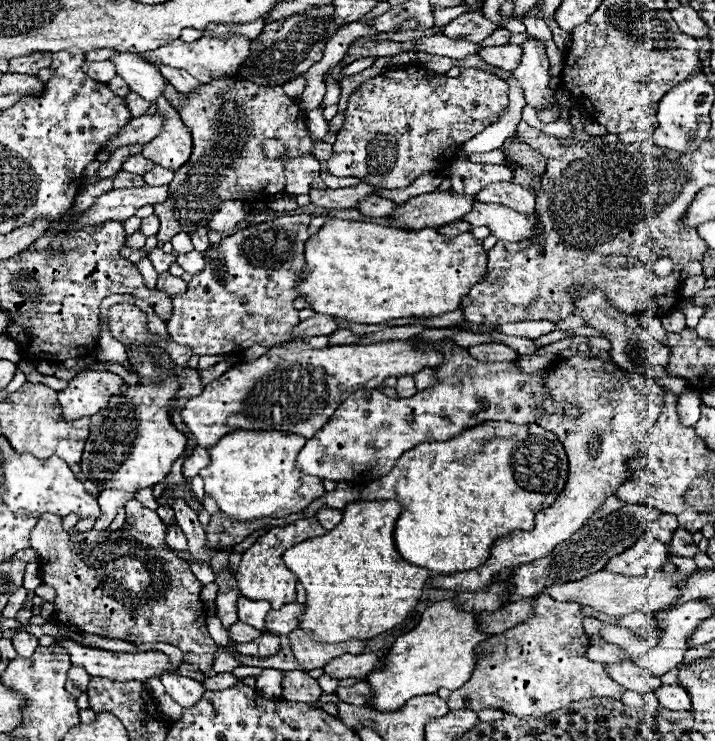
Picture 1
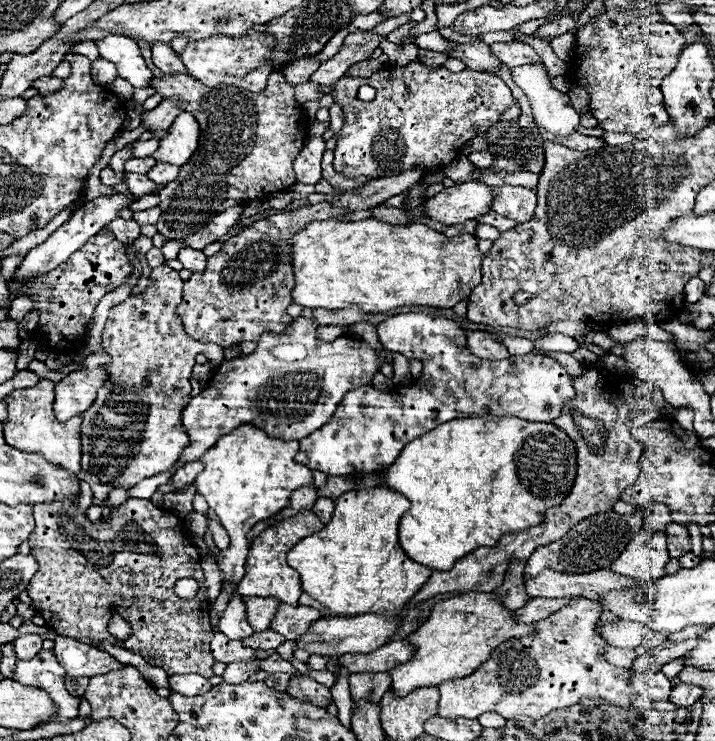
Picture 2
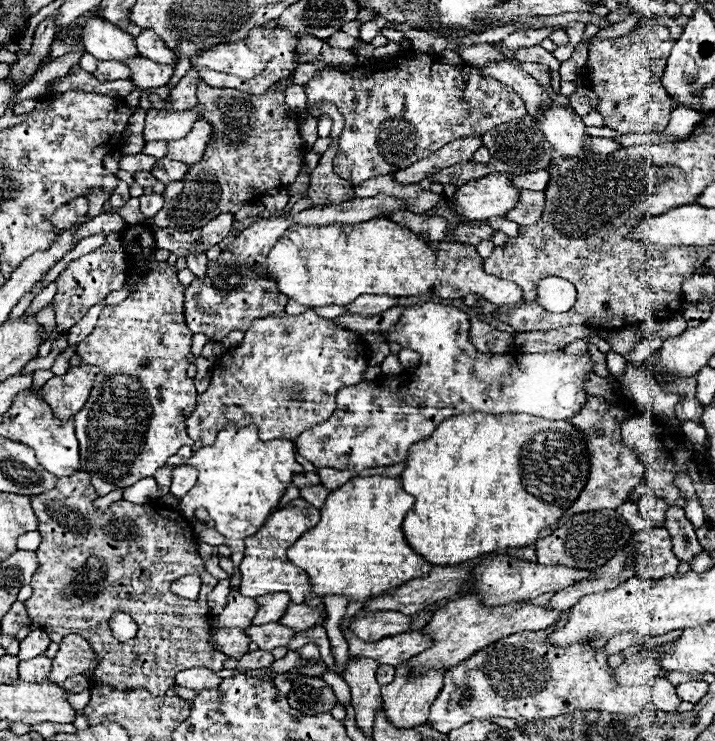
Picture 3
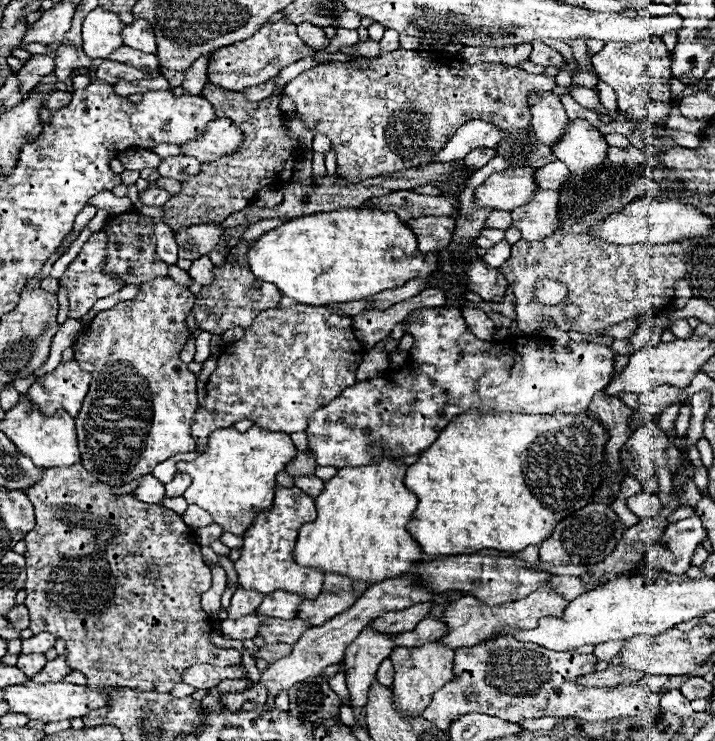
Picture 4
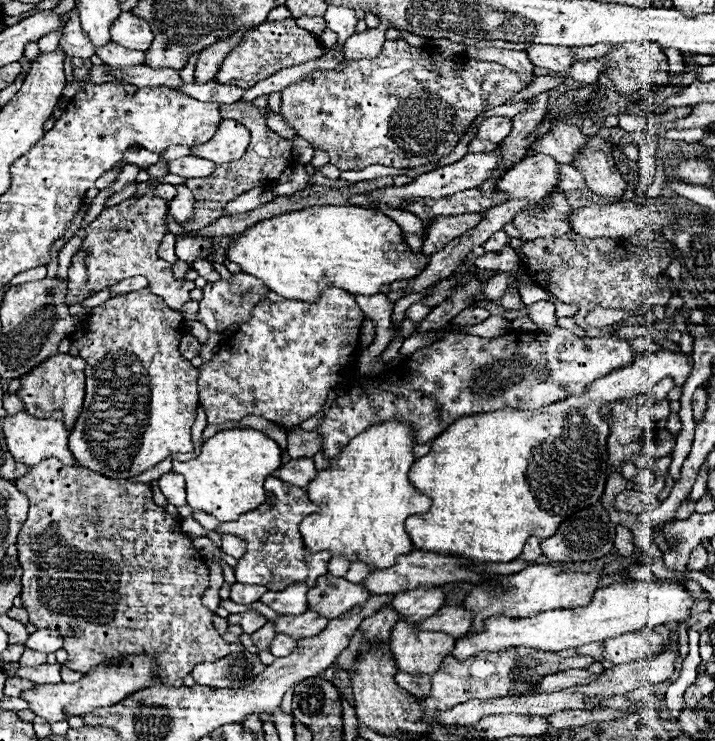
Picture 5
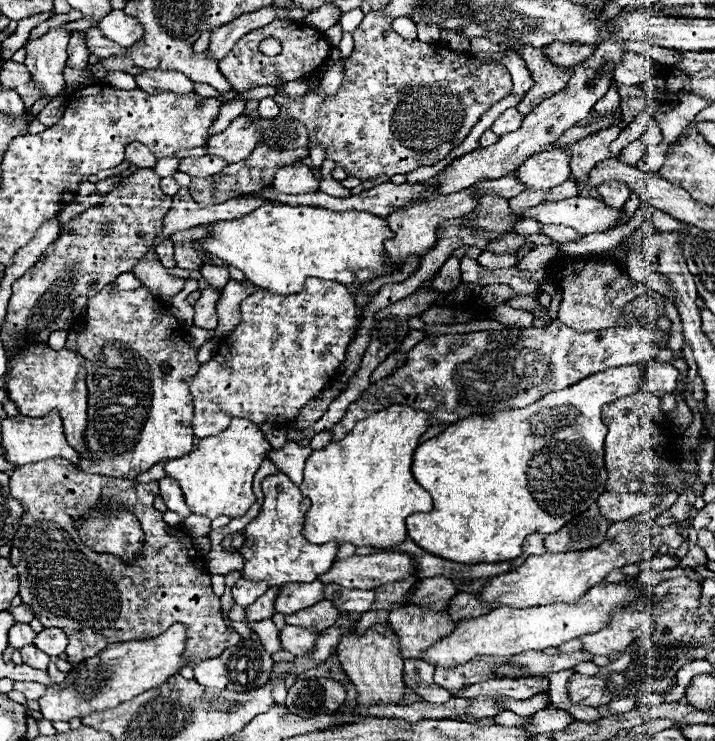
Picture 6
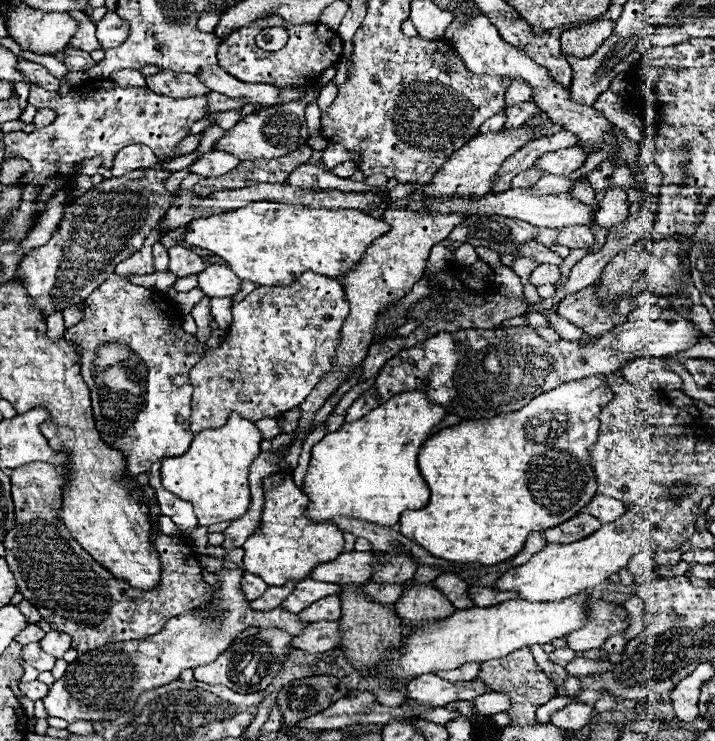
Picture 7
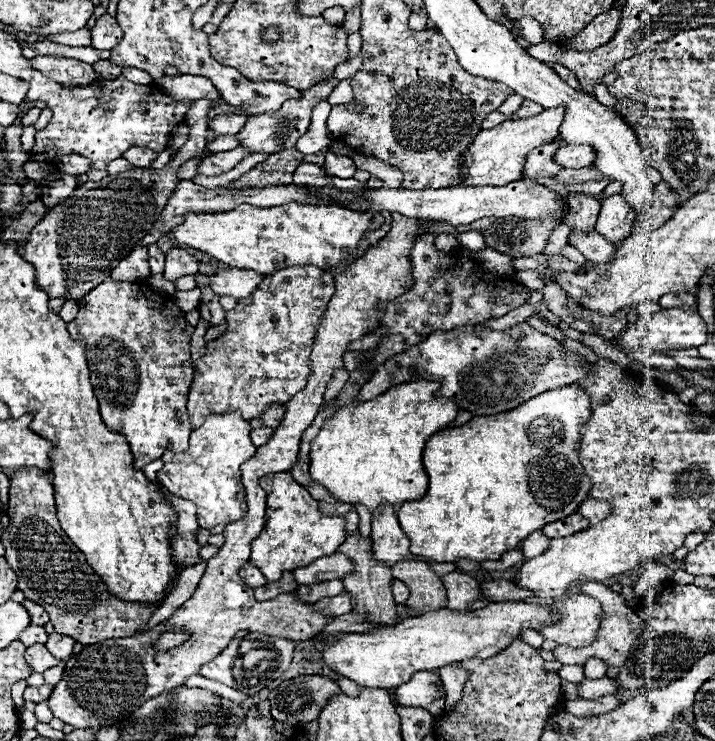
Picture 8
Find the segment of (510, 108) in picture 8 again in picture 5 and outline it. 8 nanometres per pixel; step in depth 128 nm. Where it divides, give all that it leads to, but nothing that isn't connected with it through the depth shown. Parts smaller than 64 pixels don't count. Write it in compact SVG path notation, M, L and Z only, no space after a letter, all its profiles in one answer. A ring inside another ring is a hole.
M468 46L466 56L474 58L474 60L482 60L482 62L498 62L498 64L510 68L512 72L516 72L518 76L522 76L528 84L532 84L536 78L534 64L530 64L528 52L524 52L524 50L504 50L504 48L494 48L494 46L486 46L486 48Z

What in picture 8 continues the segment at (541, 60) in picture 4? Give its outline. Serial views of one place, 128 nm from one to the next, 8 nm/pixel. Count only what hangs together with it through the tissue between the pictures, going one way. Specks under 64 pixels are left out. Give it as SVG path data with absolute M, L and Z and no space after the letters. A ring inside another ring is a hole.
M612 8L604 14L598 14L582 32L578 32L578 40L574 40L572 50L588 52L588 50L608 44L618 32L620 14L622 14L620 8ZM523 17L516 22L502 20L499 23L505 25L511 32L522 29L521 36L531 44L538 44L543 41L544 32L542 27L539 25L539 22L532 17Z

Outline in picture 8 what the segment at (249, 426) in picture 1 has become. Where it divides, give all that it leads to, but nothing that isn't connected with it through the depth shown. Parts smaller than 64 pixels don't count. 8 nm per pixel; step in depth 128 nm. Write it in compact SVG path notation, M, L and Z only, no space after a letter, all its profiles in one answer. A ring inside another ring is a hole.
M292 266L266 276L262 288L258 288L250 300L238 300L236 306L226 312L228 330L214 342L208 342L206 354L196 360L198 374L192 380L188 394L188 416L192 428L198 428L208 414L240 410L244 420L258 418L268 404L284 404L290 396L294 396L294 392L300 392L306 386L306 376L310 374L310 348L314 332L332 294L334 278L330 272L316 266Z

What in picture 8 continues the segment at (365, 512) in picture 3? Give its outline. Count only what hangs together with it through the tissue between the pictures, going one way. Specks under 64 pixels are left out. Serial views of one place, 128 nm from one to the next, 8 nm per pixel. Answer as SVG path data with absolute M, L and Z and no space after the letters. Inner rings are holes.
M412 380L406 384L392 386L388 392L360 402L354 398L352 402L340 406L322 426L318 436L310 444L310 474L316 482L320 482L338 502L346 504L364 504L370 512L378 508L378 504L392 504L398 508L402 502L418 500L426 494L428 476L422 466L422 450L426 440L438 430L448 428L448 424L458 416L460 408L454 400L440 400L436 392L440 390L438 382L432 380Z

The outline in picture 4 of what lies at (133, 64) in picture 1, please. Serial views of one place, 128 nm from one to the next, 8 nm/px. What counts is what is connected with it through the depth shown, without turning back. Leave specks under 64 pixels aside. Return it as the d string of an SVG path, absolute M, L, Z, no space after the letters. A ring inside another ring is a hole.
M98 6L96 10L88 12L84 22L82 22L82 38L84 38L84 52L90 58L106 58L110 52L120 48L122 42L122 32L124 24L118 20L114 12L104 10Z

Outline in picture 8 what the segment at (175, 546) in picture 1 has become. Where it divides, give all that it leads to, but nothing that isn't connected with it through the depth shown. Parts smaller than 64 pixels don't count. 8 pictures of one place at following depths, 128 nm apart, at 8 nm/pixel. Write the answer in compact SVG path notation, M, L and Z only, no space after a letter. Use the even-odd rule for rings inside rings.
M240 412L232 414L210 414L204 424L190 434L190 448L184 452L164 452L164 468L158 472L158 482L168 492L178 498L192 500L198 506L198 524L200 528L212 530L216 524L230 524L246 514L246 494L240 478L240 464L244 464L254 452L256 446L250 442L250 424L240 416Z

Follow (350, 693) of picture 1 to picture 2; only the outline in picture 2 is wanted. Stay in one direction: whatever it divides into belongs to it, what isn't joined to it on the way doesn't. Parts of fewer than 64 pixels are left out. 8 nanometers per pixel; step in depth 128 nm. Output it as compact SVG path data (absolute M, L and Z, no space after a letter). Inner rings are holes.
M390 672L350 676L350 692L354 702L360 698L372 698L374 702L378 702L388 688L390 688Z

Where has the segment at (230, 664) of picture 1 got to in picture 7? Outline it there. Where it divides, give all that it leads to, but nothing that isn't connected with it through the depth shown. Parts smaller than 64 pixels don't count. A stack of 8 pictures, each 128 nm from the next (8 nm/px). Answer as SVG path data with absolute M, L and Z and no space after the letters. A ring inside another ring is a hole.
M292 580L286 582L282 588L268 588L260 598L252 600L250 606L252 606L254 610L260 610L260 612L274 610L274 608L278 608L278 606L294 592L294 588L296 588L296 582L292 582Z

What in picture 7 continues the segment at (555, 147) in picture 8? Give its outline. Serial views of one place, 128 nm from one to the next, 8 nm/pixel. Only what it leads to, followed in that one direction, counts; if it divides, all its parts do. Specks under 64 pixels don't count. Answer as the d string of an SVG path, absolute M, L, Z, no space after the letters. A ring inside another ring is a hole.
M528 168L528 170L524 170L524 172L520 172L518 176L514 176L514 180L512 180L512 188L530 188L530 186L534 186L542 176L546 176L546 172L542 172L540 168Z

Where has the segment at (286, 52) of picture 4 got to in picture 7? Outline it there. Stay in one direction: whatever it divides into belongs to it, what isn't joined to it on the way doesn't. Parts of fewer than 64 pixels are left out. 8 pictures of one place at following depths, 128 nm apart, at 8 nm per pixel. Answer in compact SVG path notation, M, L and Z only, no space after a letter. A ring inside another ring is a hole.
M264 16L254 20L250 26L234 28L226 38L220 40L218 46L218 60L220 66L230 72L234 78L250 84L276 84L284 86L308 86L318 80L318 76L326 70L336 66L342 58L342 40L340 36L324 24L286 24L280 16ZM282 26L288 30L290 38L282 50L266 52L254 44L254 38L264 28Z

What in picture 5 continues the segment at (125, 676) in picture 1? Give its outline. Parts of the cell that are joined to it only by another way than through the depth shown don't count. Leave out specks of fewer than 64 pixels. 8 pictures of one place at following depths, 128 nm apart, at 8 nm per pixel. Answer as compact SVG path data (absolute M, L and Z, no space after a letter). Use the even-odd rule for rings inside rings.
M42 664L38 668L18 668L16 676L32 680L34 684L58 684L62 664Z

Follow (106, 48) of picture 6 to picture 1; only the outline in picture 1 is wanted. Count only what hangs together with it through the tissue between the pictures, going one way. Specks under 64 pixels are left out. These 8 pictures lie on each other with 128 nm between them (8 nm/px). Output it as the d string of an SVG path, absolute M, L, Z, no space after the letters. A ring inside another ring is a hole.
M212 80L210 84L202 84L194 92L180 94L180 96L182 96L182 106L178 108L182 114L180 118L192 132L194 150L190 160L176 170L176 176L168 186L168 200L154 206L154 214L160 218L160 232L156 234L160 242L170 242L170 238L176 236L178 232L192 232L196 228L206 228L206 224L214 218L214 214L226 200L252 200L258 196L272 196L282 192L286 186L284 160L282 158L270 160L262 152L264 140L270 140L270 138L276 138L284 144L286 148L284 158L296 158L296 156L314 152L322 164L320 176L328 188L349 187L361 182L359 178L354 177L336 178L326 170L326 160L332 156L332 144L322 142L320 146L316 146L310 140L310 134L306 130L306 114L298 106L296 98L290 98L284 94L282 86L258 86L254 82Z

